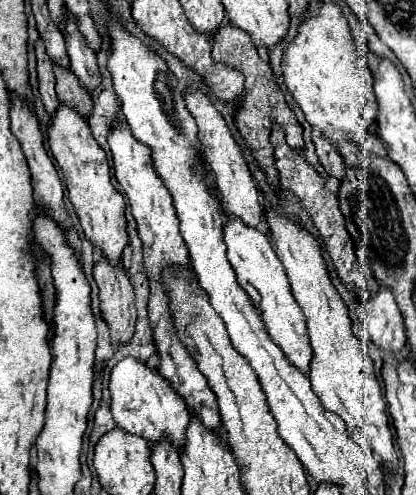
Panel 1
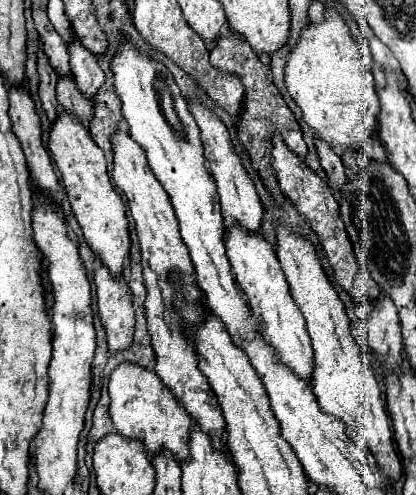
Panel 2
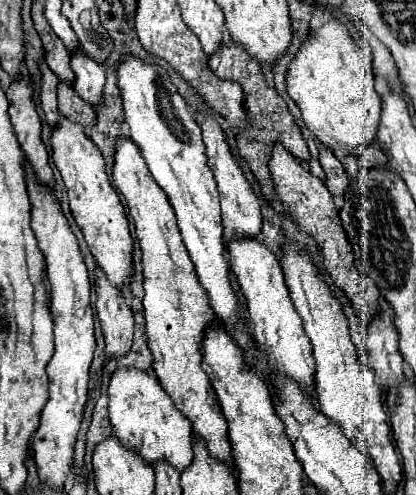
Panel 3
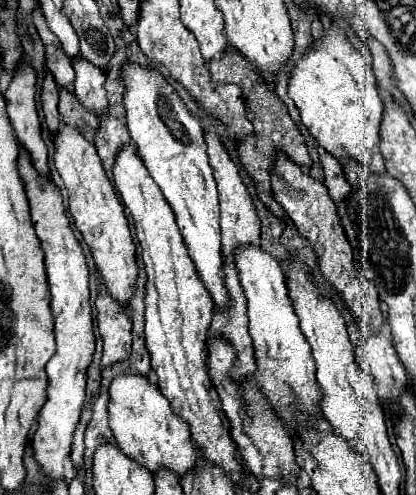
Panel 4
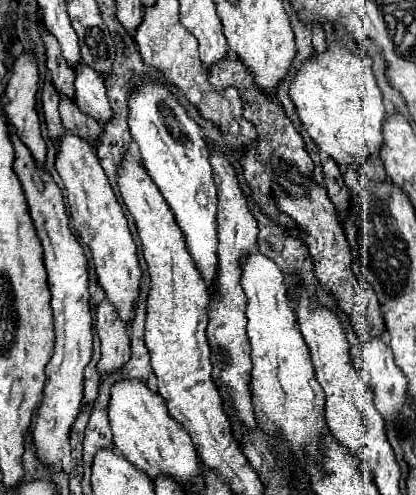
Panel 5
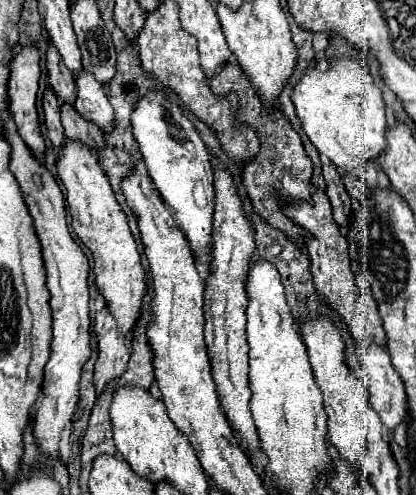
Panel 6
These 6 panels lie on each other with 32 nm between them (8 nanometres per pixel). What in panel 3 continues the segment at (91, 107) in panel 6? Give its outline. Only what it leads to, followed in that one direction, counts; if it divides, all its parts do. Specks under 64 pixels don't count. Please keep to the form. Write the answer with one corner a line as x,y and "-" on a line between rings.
76,48
76,52
72,52
70,66
76,74
74,88
80,94
80,98
92,106
98,106
102,88
106,82
106,74
104,74
102,66
96,64
96,60
88,60
88,56
84,56
84,52
80,52
80,48

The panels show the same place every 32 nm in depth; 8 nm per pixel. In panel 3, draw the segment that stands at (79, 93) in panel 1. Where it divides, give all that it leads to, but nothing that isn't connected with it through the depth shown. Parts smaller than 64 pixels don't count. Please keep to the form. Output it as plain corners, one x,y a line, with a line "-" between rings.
58,84
58,110
62,116
82,124
84,128
90,128
96,118
94,108
80,100
72,84

